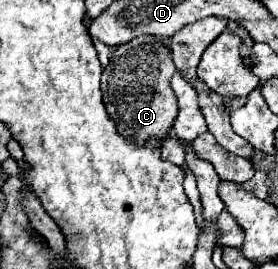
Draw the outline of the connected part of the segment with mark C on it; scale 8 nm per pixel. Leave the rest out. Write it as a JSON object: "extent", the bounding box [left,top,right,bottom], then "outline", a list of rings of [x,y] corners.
{"extent":[100,37,178,145],"outline":[[[140,37],[138,43],[134,43],[134,39],[132,39],[130,43],[124,43],[110,53],[110,63],[102,71],[100,89],[104,95],[106,111],[108,111],[110,119],[116,123],[116,131],[122,137],[126,137],[130,143],[144,145],[152,137],[158,137],[158,141],[162,143],[168,137],[170,129],[174,127],[176,115],[178,115],[176,95],[170,87],[170,79],[174,73],[176,73],[176,67],[170,57],[170,51],[164,47],[164,43],[158,37]]]}

